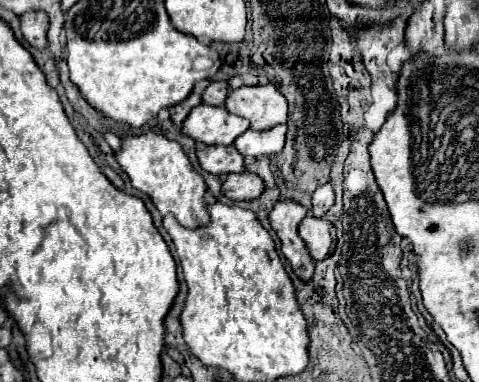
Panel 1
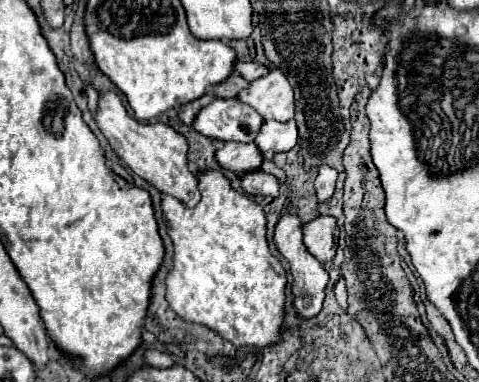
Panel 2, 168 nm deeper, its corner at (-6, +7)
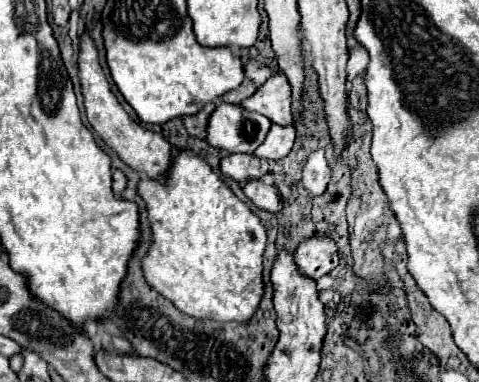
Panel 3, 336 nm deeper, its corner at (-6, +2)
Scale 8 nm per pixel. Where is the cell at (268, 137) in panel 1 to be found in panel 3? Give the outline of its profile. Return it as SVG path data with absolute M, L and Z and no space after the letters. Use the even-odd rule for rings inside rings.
M272 124L266 140L258 146L258 150L254 150L254 156L266 158L266 160L280 160L292 150L294 138L296 138L294 126Z

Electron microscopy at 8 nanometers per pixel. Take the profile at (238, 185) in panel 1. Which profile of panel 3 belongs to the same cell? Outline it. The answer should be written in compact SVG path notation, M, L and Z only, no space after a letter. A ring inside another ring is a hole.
M252 180L242 190L244 190L246 198L252 200L258 208L262 208L266 212L272 212L272 214L282 210L280 194L278 194L276 186L270 184L268 180Z

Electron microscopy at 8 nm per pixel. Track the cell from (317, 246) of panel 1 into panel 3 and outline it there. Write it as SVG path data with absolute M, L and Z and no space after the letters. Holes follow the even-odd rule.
M312 236L304 240L296 252L294 252L294 262L300 270L300 274L318 280L320 276L328 274L332 268L338 266L338 250L334 240L330 238L318 238Z

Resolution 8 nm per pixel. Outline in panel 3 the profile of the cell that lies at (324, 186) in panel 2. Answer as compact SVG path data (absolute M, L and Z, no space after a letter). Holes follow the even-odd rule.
M316 150L308 156L308 162L302 170L302 184L312 196L318 196L326 190L326 186L330 182L330 174L332 174L332 170L328 168L324 150Z

